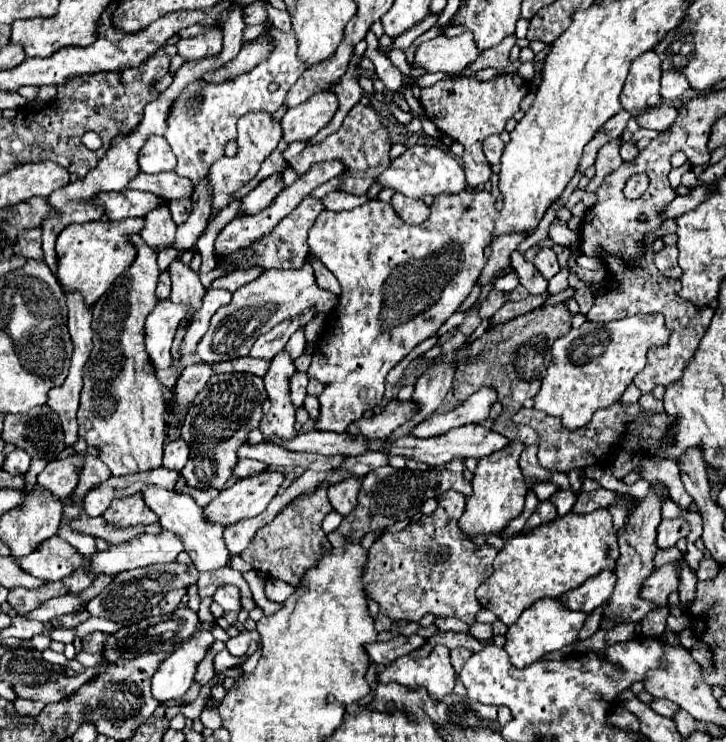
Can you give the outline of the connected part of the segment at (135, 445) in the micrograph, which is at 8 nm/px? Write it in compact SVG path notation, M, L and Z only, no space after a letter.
M131 234L129 238L137 250L133 264L115 280L109 294L103 294L93 306L91 328L95 340L83 374L85 384L77 412L79 436L85 438L87 444L103 446L99 458L109 466L113 476L159 468L165 442L163 386L157 382L145 352L145 320L157 304L157 252L151 250L139 234Z

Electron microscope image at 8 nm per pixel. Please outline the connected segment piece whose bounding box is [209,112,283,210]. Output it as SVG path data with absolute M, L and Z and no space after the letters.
M251 112L247 116L243 116L237 122L237 144L239 144L239 152L233 158L219 158L211 168L209 168L209 180L213 184L213 208L221 210L231 202L231 194L235 190L239 190L243 184L247 184L257 170L261 168L261 164L269 158L269 154L277 148L279 140L281 140L281 128L279 122L275 122L269 114L265 112Z

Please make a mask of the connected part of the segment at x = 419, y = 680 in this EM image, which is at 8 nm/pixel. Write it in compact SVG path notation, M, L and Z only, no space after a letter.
M437 644L427 658L419 660L411 660L409 656L397 658L379 674L379 680L383 680L383 684L399 682L407 688L423 686L427 688L433 702L439 702L453 692L457 674L449 662L449 648Z

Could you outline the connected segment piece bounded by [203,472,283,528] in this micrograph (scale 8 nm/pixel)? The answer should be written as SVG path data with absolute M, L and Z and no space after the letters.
M263 472L259 476L243 478L237 484L221 490L215 500L203 506L205 518L225 528L235 522L253 518L267 508L271 498L277 494L281 482L281 472Z

